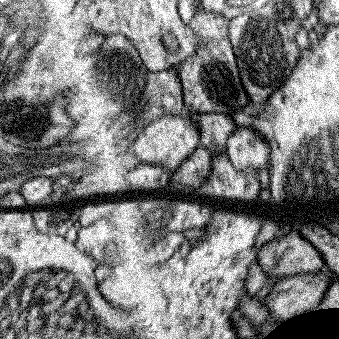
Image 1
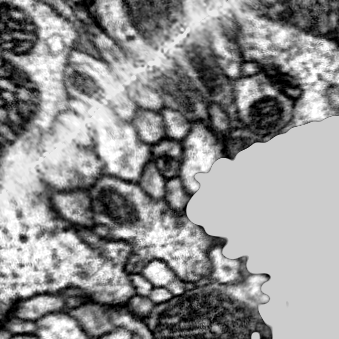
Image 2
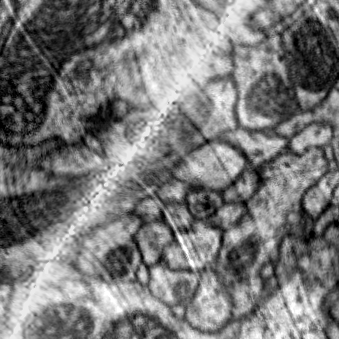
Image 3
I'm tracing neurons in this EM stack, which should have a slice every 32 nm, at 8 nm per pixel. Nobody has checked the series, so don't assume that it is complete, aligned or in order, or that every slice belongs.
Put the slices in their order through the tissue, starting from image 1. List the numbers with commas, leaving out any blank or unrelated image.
1, 3, 2

